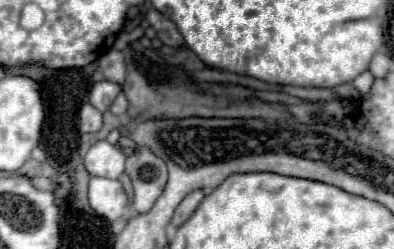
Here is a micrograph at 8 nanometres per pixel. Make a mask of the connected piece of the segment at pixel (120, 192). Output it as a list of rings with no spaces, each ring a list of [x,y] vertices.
[[[91,177],[89,181],[89,203],[99,213],[99,217],[109,223],[127,223],[133,213],[129,207],[129,197],[117,179]]]

